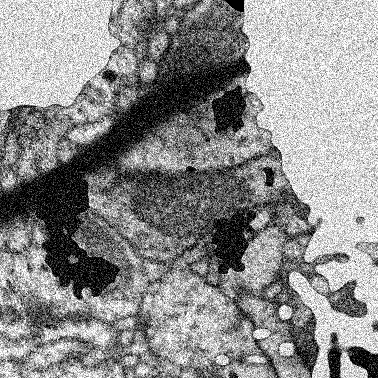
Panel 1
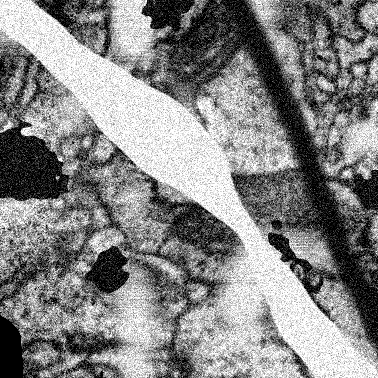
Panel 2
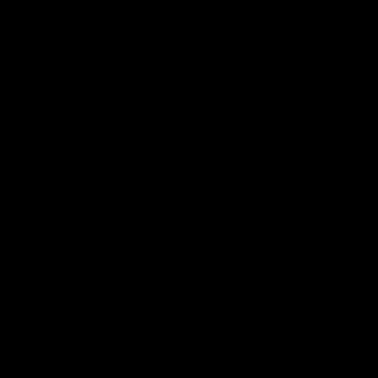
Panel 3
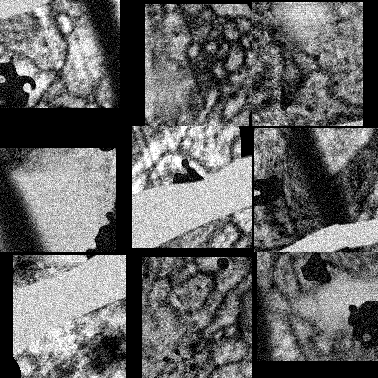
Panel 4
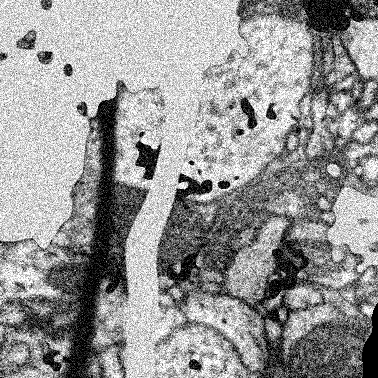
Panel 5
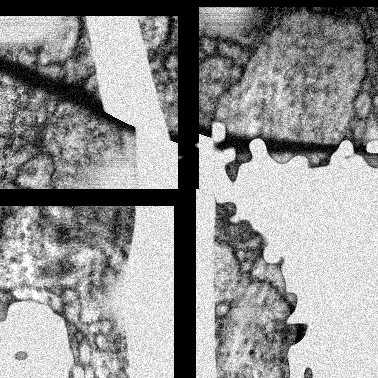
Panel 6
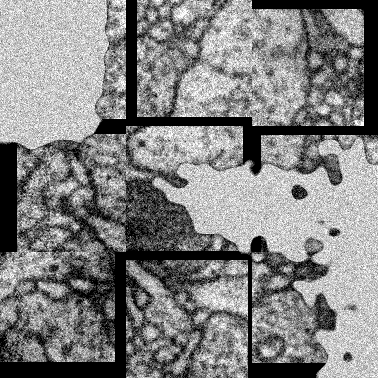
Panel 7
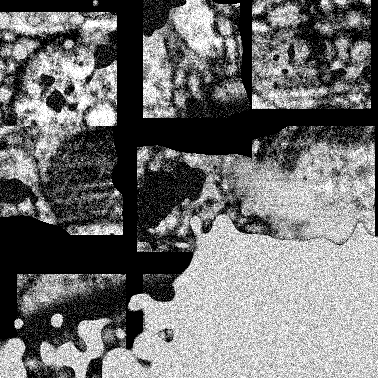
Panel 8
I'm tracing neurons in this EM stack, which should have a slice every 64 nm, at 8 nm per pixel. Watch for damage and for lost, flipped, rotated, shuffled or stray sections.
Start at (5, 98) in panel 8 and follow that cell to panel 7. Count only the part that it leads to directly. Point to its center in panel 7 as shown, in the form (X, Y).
(167, 354)

